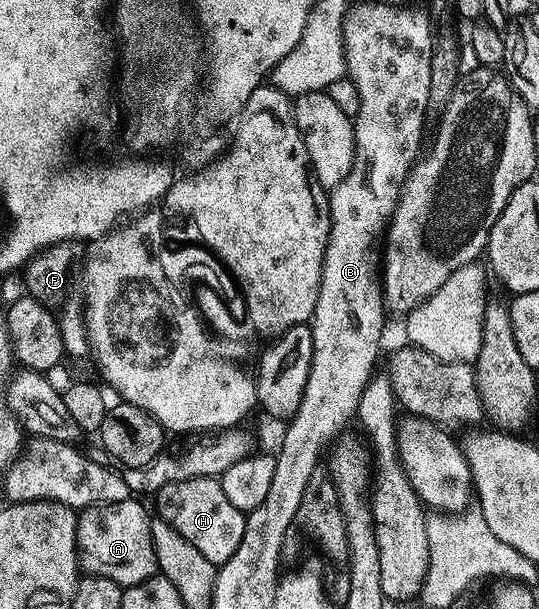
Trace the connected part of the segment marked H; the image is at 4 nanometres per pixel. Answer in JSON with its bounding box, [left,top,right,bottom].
[153,477,247,565]

